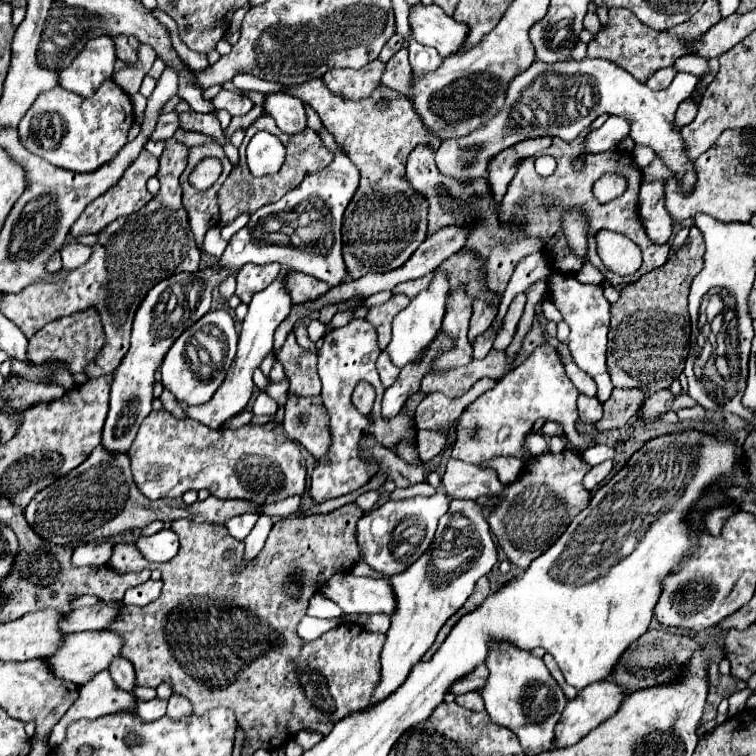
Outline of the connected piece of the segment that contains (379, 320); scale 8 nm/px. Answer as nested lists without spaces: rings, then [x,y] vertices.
[[[398,294],[392,296],[386,304],[382,306],[372,306],[368,308],[368,314],[366,314],[366,320],[370,324],[374,324],[374,328],[378,330],[378,344],[380,348],[384,350],[390,342],[390,330],[392,330],[392,320],[394,316],[406,308],[410,302],[410,299],[404,294]]]

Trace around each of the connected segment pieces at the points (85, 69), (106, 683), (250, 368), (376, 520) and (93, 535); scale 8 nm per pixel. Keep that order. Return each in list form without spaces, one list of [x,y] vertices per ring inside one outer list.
[[[98,36],[98,38],[92,38],[86,42],[86,48],[82,52],[78,52],[78,56],[72,60],[70,66],[66,66],[64,70],[58,72],[58,84],[64,88],[64,90],[70,90],[82,98],[88,98],[92,96],[100,84],[110,78],[114,74],[114,62],[116,62],[116,56],[114,56],[114,42],[110,36]]]
[[[102,670],[92,680],[80,686],[80,696],[70,706],[66,716],[62,716],[62,720],[52,730],[50,746],[60,744],[64,740],[66,726],[70,722],[80,718],[94,720],[98,716],[114,714],[114,712],[136,712],[136,700],[130,692],[124,692],[114,684],[108,670]]]
[[[284,268],[278,278],[268,286],[264,288],[262,292],[254,294],[252,302],[248,304],[248,314],[242,322],[242,334],[240,334],[240,340],[238,340],[238,352],[236,352],[236,358],[230,366],[230,372],[226,376],[226,380],[222,382],[222,386],[218,388],[218,392],[212,396],[210,402],[198,406],[198,408],[186,408],[184,404],[180,404],[190,418],[198,420],[200,424],[204,426],[210,426],[210,428],[222,428],[222,424],[226,420],[230,420],[232,416],[240,414],[248,402],[250,402],[250,396],[254,392],[254,382],[252,382],[252,372],[260,366],[260,362],[264,360],[264,356],[268,352],[272,352],[272,336],[274,336],[274,330],[280,326],[282,320],[288,318],[290,314],[290,308],[292,308],[292,300],[290,300],[290,294],[286,292],[284,288],[284,280],[286,280],[286,274],[290,274],[292,270],[290,268]]]
[[[434,494],[432,498],[416,496],[408,500],[392,500],[384,506],[368,512],[358,520],[358,544],[362,552],[362,562],[382,572],[384,576],[392,576],[394,572],[404,572],[408,564],[418,560],[430,546],[438,520],[448,512],[450,498],[446,494]]]
[[[96,446],[80,466],[34,494],[26,506],[26,520],[44,540],[54,544],[86,544],[92,540],[114,538],[132,528],[144,528],[154,520],[172,522],[188,518],[194,522],[224,524],[238,514],[258,514],[260,506],[262,504],[246,504],[246,500],[218,500],[214,496],[190,506],[184,504],[182,498],[148,500],[142,492],[138,492],[132,478],[130,456],[126,452],[108,452],[104,446]]]

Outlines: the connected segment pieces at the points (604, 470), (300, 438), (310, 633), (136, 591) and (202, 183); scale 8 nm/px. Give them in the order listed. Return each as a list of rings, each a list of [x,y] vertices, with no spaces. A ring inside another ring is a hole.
[[[612,460],[602,462],[600,466],[594,466],[594,468],[584,476],[584,488],[586,488],[586,490],[594,490],[594,488],[610,474],[612,468],[614,468],[614,462],[612,462]]]
[[[288,392],[288,400],[284,404],[284,430],[286,436],[298,444],[302,444],[314,458],[322,458],[328,448],[328,412],[322,404],[320,396],[298,398]]]
[[[304,616],[300,620],[300,624],[296,626],[296,634],[302,638],[302,640],[316,640],[318,636],[322,636],[326,630],[334,628],[338,624],[338,620],[318,620],[318,618],[310,618],[310,616]]]
[[[148,580],[146,584],[140,584],[140,586],[134,586],[126,592],[124,596],[124,604],[136,604],[136,606],[146,606],[150,604],[152,600],[156,600],[160,596],[160,588],[162,588],[162,582],[154,582],[154,580]]]
[[[209,157],[200,160],[196,164],[196,168],[192,170],[190,174],[190,184],[196,188],[196,190],[204,191],[211,187],[216,181],[217,177],[213,175],[217,174],[217,166],[213,166],[213,160],[209,160]]]

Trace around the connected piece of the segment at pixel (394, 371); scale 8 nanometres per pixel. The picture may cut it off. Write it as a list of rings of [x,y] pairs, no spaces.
[[[382,352],[380,354],[380,358],[378,358],[378,374],[380,374],[380,380],[382,380],[382,384],[384,384],[384,388],[388,388],[388,386],[392,386],[394,382],[396,382],[396,378],[398,378],[398,374],[400,374],[400,368],[398,366],[394,366],[394,362],[390,360],[390,356],[386,354],[386,352]]]

